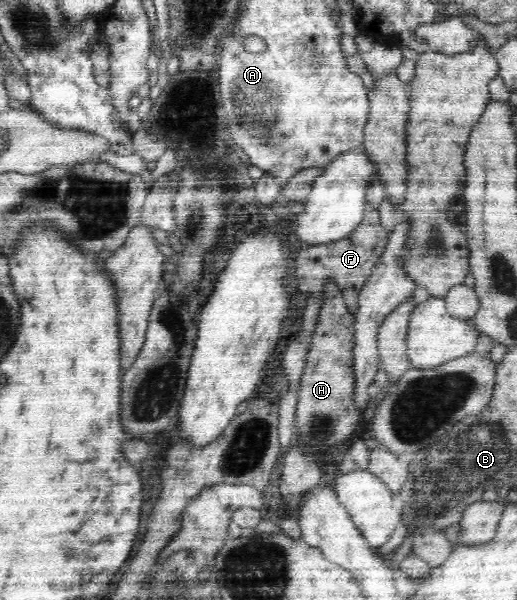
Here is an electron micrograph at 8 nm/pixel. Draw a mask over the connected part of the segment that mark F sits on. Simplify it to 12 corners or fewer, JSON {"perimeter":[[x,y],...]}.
{"perimeter":[[377,209],[346,238],[296,253],[298,290],[321,307],[336,281],[348,310],[390,234]]}

